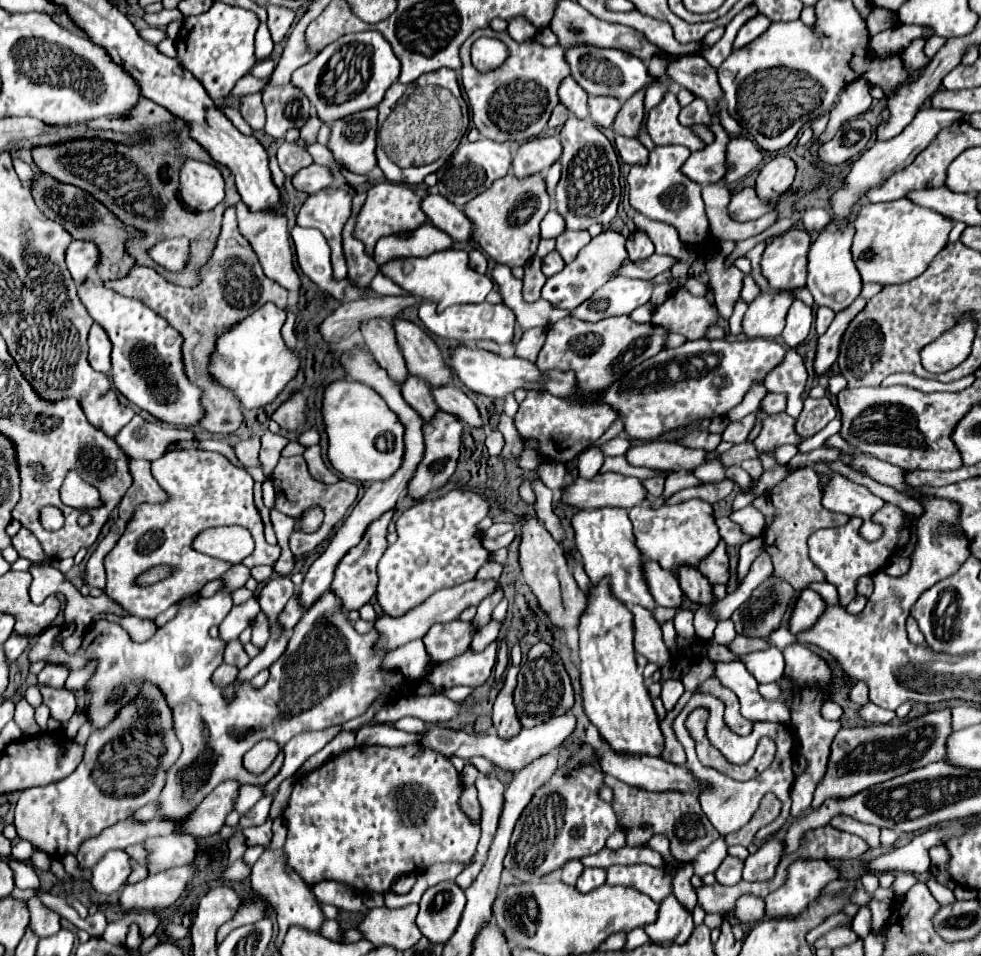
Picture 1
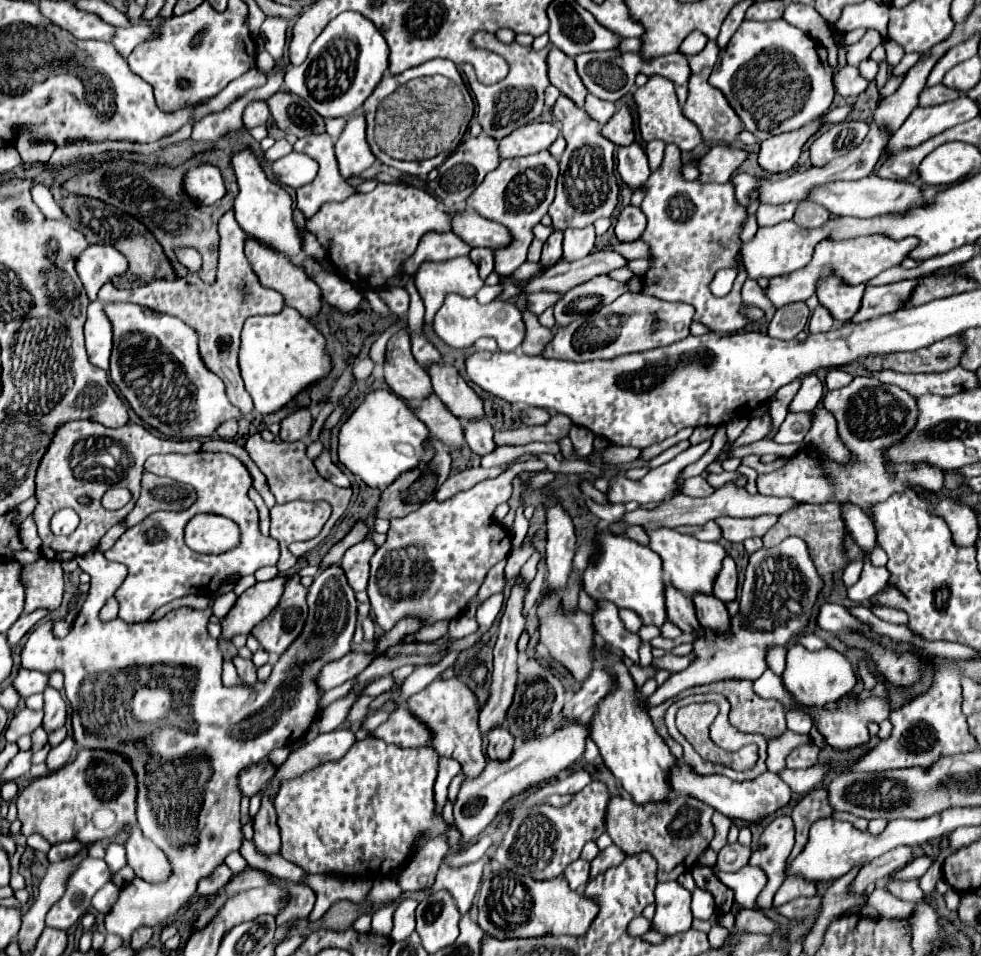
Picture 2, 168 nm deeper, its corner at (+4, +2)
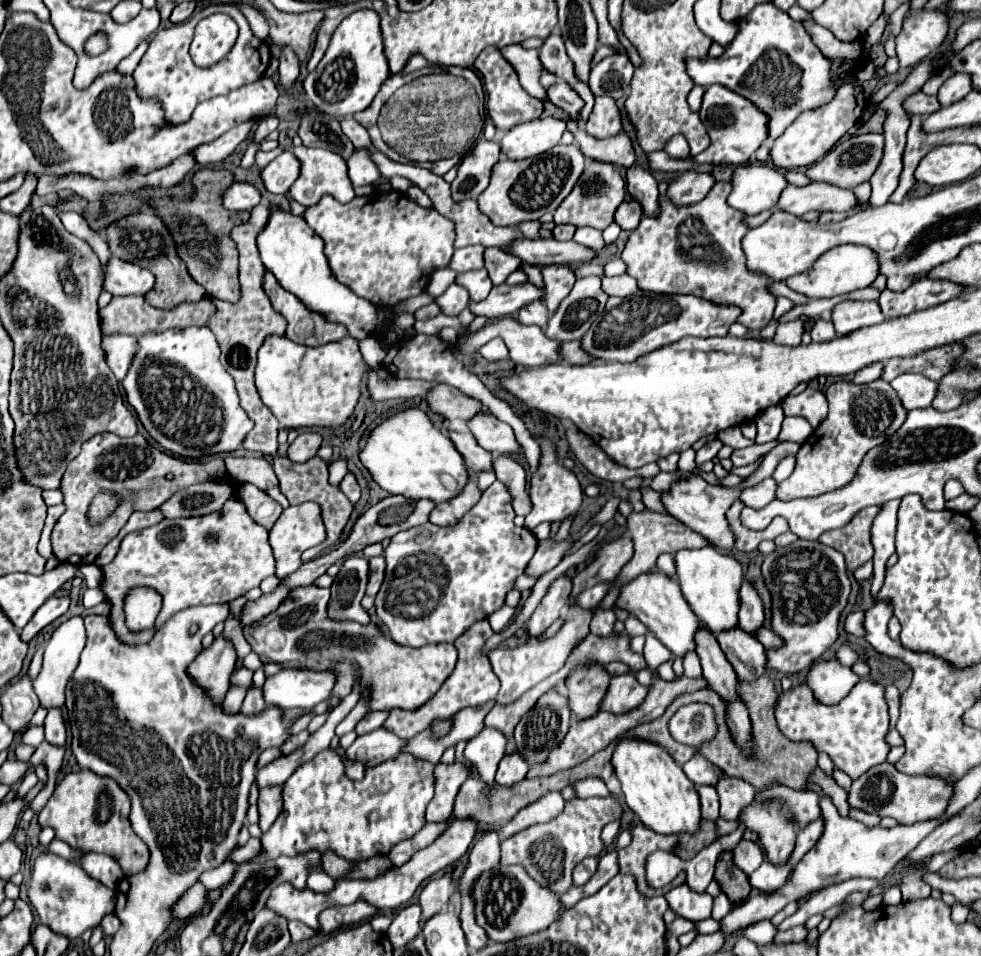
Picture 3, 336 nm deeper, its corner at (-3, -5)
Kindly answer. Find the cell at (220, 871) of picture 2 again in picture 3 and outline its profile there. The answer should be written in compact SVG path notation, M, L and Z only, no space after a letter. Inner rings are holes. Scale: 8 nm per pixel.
M195 884L195 888L191 886L187 890L187 894L181 896L181 902L177 902L175 912L177 912L177 920L187 920L195 914L199 914L207 904L207 888L203 884Z

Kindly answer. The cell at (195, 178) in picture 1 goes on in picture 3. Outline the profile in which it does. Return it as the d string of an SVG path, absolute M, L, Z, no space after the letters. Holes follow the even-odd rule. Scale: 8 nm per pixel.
M233 182L227 190L223 190L221 200L229 210L251 210L255 204L259 204L261 196L253 184Z

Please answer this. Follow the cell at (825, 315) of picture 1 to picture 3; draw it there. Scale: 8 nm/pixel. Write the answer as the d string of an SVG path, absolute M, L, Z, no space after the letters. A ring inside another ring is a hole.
M815 320L813 328L811 328L811 338L813 342L827 342L827 340L833 340L837 334L835 334L835 328L831 324L831 320Z

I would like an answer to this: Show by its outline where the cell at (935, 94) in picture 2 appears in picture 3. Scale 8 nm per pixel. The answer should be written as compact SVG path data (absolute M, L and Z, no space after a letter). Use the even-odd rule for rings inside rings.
M917 92L915 96L909 96L903 106L909 114L921 114L921 116L929 116L929 114L933 114L941 108L937 96L927 96L923 92Z

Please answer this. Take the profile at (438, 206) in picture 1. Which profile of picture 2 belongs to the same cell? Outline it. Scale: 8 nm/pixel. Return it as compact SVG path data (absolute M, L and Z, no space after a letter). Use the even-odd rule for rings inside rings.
M466 209L464 217L452 217L452 227L452 231L468 241L470 247L502 249L512 243L512 235L504 225L484 219L472 209Z

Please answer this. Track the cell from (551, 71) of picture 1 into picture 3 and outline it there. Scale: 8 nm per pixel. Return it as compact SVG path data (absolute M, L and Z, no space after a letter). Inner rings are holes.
M491 46L491 48L485 48L479 58L475 60L473 68L481 74L483 78L483 86L487 90L487 112L495 124L497 130L511 130L513 126L517 124L523 124L523 122L531 122L531 120L537 120L541 114L543 114L543 102L539 102L537 98L531 98L519 84L517 80L517 72L513 70L513 66L501 56L499 48Z

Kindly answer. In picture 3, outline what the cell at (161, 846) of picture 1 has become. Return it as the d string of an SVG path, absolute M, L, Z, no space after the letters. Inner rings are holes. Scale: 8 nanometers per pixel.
M79 770L67 774L51 794L47 806L39 814L41 828L53 828L55 838L67 842L71 848L79 848L83 852L99 852L115 858L125 876L135 872L143 872L149 860L149 848L139 836L135 836L129 812L131 800L127 800L127 792L115 784L109 776L95 776L93 772Z

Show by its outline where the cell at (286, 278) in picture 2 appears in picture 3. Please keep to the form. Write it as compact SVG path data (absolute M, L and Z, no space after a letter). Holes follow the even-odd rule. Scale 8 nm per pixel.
M265 270L263 290L267 292L273 308L287 318L289 340L305 346L321 346L333 340L341 340L347 334L343 324L329 322L323 318L323 314L309 310L295 294L285 290L269 270Z

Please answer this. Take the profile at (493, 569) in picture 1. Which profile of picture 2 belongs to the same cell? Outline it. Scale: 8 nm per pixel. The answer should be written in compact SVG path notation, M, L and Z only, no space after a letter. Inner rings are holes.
M438 621L438 623L432 623L428 627L422 627L416 633L406 636L404 643L414 643L414 641L432 643L432 641L438 641L440 637L444 637L446 633L448 633L448 621Z

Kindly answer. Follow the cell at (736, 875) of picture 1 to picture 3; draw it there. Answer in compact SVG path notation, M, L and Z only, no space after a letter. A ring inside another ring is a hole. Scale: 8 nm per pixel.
M741 840L739 846L733 850L735 866L739 866L747 876L751 876L763 862L763 850L757 842Z

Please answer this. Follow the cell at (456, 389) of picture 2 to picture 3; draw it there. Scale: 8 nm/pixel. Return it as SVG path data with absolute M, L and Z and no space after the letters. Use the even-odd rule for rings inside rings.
M479 412L479 416L473 416L467 422L471 434L479 442L479 446L487 448L493 454L511 454L519 452L519 444L513 436L513 430L509 424L503 424L497 420L491 412Z

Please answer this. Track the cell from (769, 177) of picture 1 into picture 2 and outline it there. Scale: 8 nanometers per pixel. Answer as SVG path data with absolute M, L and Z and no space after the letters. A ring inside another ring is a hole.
M818 117L814 121L810 121L808 125L790 131L790 133L780 133L780 137L770 137L766 141L760 143L760 157L758 163L762 165L762 169L770 171L770 173L784 173L790 171L794 167L794 163L798 161L804 143L818 133L824 127L824 119Z

